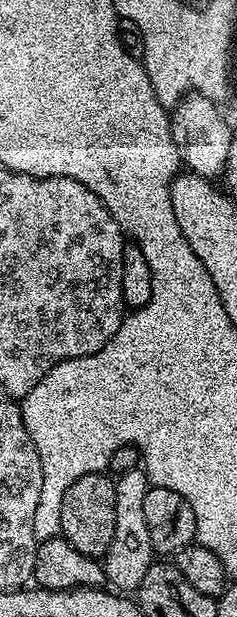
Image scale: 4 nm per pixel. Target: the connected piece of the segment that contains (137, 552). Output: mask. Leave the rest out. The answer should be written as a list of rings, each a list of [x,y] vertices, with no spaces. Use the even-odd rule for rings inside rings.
[[[146,470],[127,471],[123,476],[115,479],[115,496],[117,497],[117,525],[113,529],[113,541],[109,545],[106,555],[102,556],[103,573],[106,582],[110,584],[116,592],[135,593],[142,587],[147,579],[147,574],[153,570],[153,562],[156,558],[155,550],[149,537],[149,525],[145,523],[145,497],[149,486]]]

